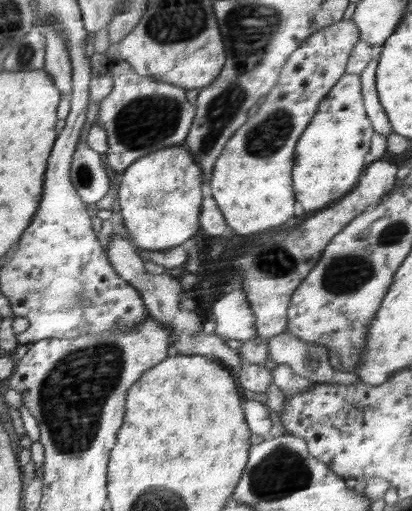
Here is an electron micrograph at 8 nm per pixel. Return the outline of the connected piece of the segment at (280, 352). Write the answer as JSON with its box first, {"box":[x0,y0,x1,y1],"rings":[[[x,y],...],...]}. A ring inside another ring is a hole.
{"box":[268,335,360,385],"rings":[[[288,335],[268,338],[270,364],[289,365],[300,377],[318,384],[352,385],[360,383],[358,373],[340,371],[330,365],[326,347],[304,343],[298,337]]]}

